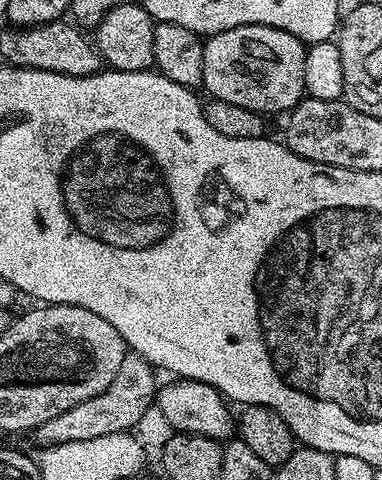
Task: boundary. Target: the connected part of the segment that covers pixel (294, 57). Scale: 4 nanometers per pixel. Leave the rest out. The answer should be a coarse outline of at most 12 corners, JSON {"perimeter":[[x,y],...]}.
{"perimeter":[[265,25],[204,41],[203,88],[255,113],[305,96],[305,44]]}

